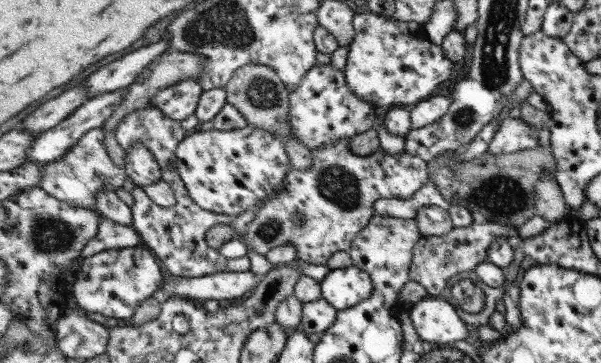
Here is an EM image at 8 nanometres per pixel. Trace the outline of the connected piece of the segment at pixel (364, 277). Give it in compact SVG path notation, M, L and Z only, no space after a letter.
M352 265L329 271L321 281L321 289L323 298L339 311L343 311L369 299L375 284L371 274Z

